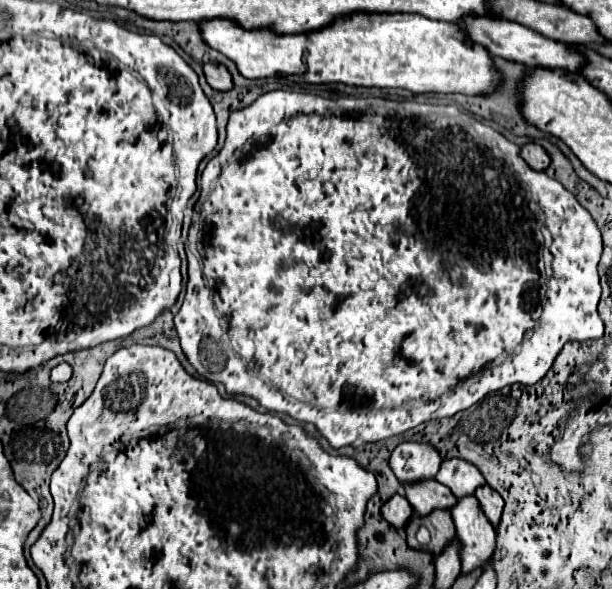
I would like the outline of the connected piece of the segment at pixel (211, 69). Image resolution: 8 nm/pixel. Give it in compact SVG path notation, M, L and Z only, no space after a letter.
M205 63L203 65L203 71L205 71L205 79L207 83L217 89L217 91L229 91L233 87L233 79L231 79L231 73L227 71L225 65L219 65L219 63Z

